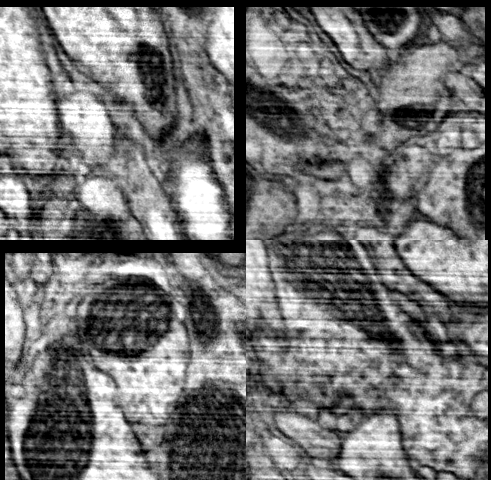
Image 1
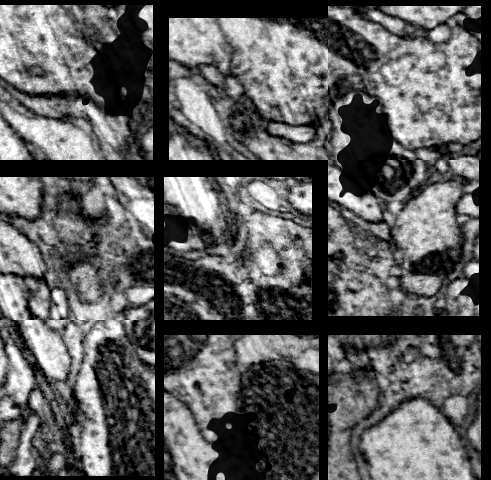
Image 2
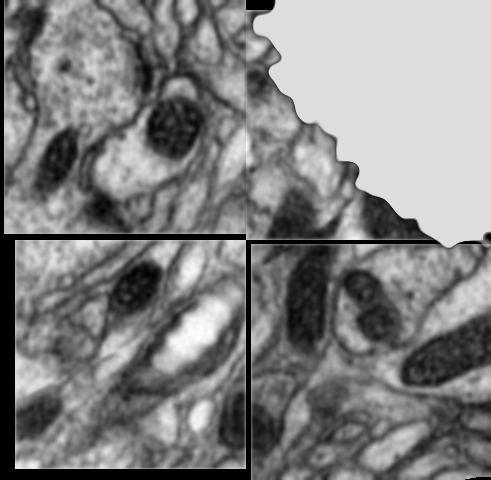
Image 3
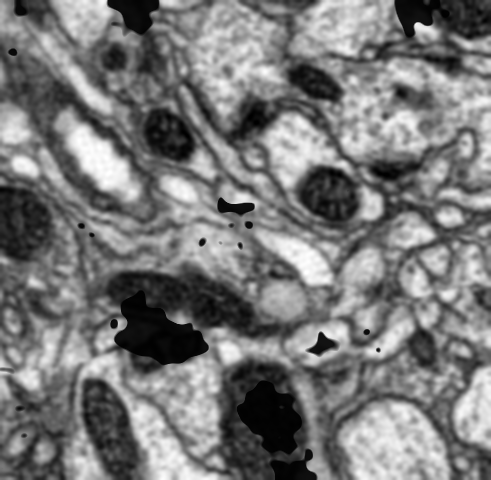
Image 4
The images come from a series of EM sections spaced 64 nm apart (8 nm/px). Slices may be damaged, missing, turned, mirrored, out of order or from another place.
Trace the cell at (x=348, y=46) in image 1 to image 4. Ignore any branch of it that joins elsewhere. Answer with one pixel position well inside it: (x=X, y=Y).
(x=236, y=198)

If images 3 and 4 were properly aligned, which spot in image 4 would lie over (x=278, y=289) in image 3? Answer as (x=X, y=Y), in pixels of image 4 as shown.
(x=161, y=264)

